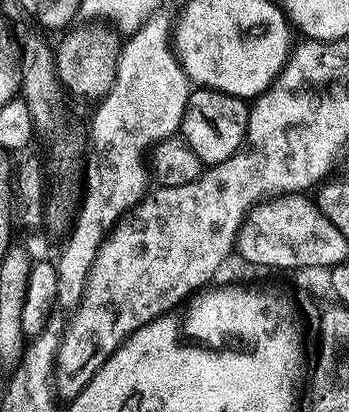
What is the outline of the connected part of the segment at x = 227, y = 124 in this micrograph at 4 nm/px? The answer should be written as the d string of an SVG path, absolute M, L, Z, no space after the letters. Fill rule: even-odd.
M204 87L194 88L189 94L189 102L181 120L180 136L184 137L202 163L206 166L217 165L244 146L249 111L250 106L240 97Z

